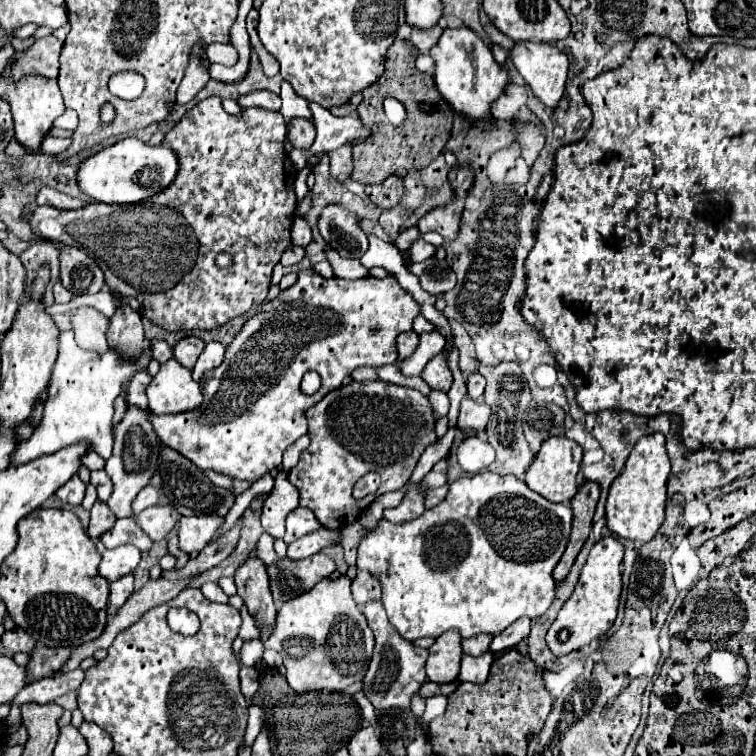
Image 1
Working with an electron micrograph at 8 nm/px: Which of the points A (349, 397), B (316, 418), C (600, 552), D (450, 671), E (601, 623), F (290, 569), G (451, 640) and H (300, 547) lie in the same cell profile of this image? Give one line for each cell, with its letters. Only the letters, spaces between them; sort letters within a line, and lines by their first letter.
A B
C E
D G
F
H

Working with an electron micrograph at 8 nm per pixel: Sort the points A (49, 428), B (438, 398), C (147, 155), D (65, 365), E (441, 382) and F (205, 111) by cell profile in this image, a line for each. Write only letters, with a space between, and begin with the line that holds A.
A D
B
C
E
F

